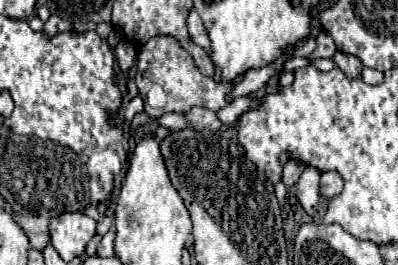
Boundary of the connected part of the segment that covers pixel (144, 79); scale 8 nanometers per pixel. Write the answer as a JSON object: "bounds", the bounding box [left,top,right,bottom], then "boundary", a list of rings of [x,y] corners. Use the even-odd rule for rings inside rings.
{"bounds":[136,35,244,117],"boundary":[[[170,35],[152,37],[146,45],[142,45],[142,49],[138,53],[136,83],[138,83],[140,95],[146,99],[146,93],[152,87],[152,83],[158,83],[158,85],[162,85],[162,89],[168,97],[166,105],[162,109],[154,109],[150,113],[150,117],[160,117],[164,113],[182,113],[182,115],[186,115],[192,107],[206,107],[206,109],[212,109],[212,111],[224,109],[228,105],[226,97],[232,93],[234,85],[240,83],[242,79],[244,79],[244,73],[240,73],[232,81],[216,81],[214,77],[208,77],[208,75],[200,73],[194,59],[192,59],[192,55],[178,43],[176,37],[170,37]]]}

